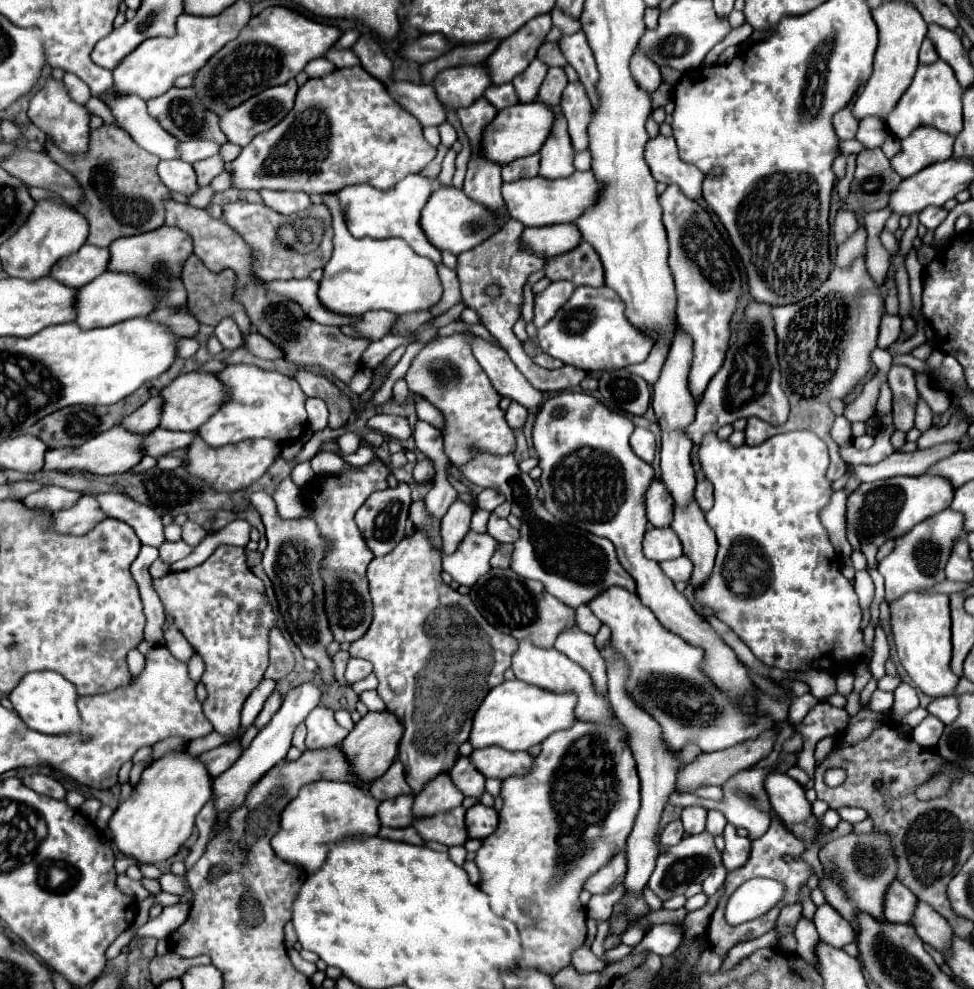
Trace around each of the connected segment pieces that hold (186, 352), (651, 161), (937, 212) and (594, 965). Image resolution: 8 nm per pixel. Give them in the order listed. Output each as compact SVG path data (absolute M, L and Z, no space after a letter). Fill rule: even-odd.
M180 338L178 340L178 356L180 358L188 358L192 354L196 354L196 350L200 348L196 338Z
M658 134L656 138L648 140L644 158L650 166L650 172L654 172L656 182L676 184L688 198L694 200L702 196L704 174L694 164L688 164L678 156L678 148L672 136Z
M928 206L928 208L924 208L924 212L920 212L920 222L928 230L936 230L944 222L946 216L948 216L948 212L944 208L932 208L932 206Z
M580 948L572 954L572 966L578 972L602 972L606 968L604 962L600 962L590 948Z

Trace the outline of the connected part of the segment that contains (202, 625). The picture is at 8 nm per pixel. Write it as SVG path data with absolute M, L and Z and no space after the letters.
M220 546L204 564L184 572L169 572L168 576L154 580L154 588L164 604L164 610L172 612L180 632L184 632L192 648L204 658L206 672L202 676L202 682L208 690L208 698L204 702L206 718L212 722L218 734L234 734L240 728L242 704L260 684L268 668L268 634L272 628L276 628L276 614L266 598L264 582L246 566L244 548Z

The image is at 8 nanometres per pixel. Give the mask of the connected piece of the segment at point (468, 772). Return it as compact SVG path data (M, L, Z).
M460 756L456 766L452 768L450 774L454 786L464 794L472 798L480 798L484 794L484 782L486 778L472 766L472 762L466 756Z

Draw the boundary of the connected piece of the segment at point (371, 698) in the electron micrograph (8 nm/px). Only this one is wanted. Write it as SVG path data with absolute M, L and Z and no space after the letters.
M376 690L360 694L360 700L368 706L368 710L370 710L370 712L382 712L382 710L386 710L386 706L384 706L384 702L382 702L382 698L378 696L378 692L376 692Z

